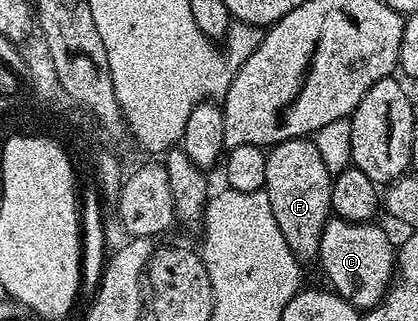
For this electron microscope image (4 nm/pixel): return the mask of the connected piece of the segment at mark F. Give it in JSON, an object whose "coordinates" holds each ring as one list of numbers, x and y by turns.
{"coordinates":[[311,138,291,139,277,143,266,154,266,181,264,190,270,197,270,209,274,221,278,221,280,237,285,248,288,247,300,259,315,260,320,254,320,238,322,229,327,225,332,209,333,172,328,170,322,153]]}

